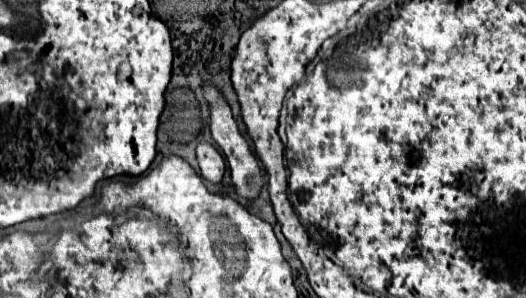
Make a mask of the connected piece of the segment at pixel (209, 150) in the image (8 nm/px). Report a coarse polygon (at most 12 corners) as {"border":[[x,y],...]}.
{"border":[[211,143],[197,145],[201,175],[219,183],[225,159]]}

